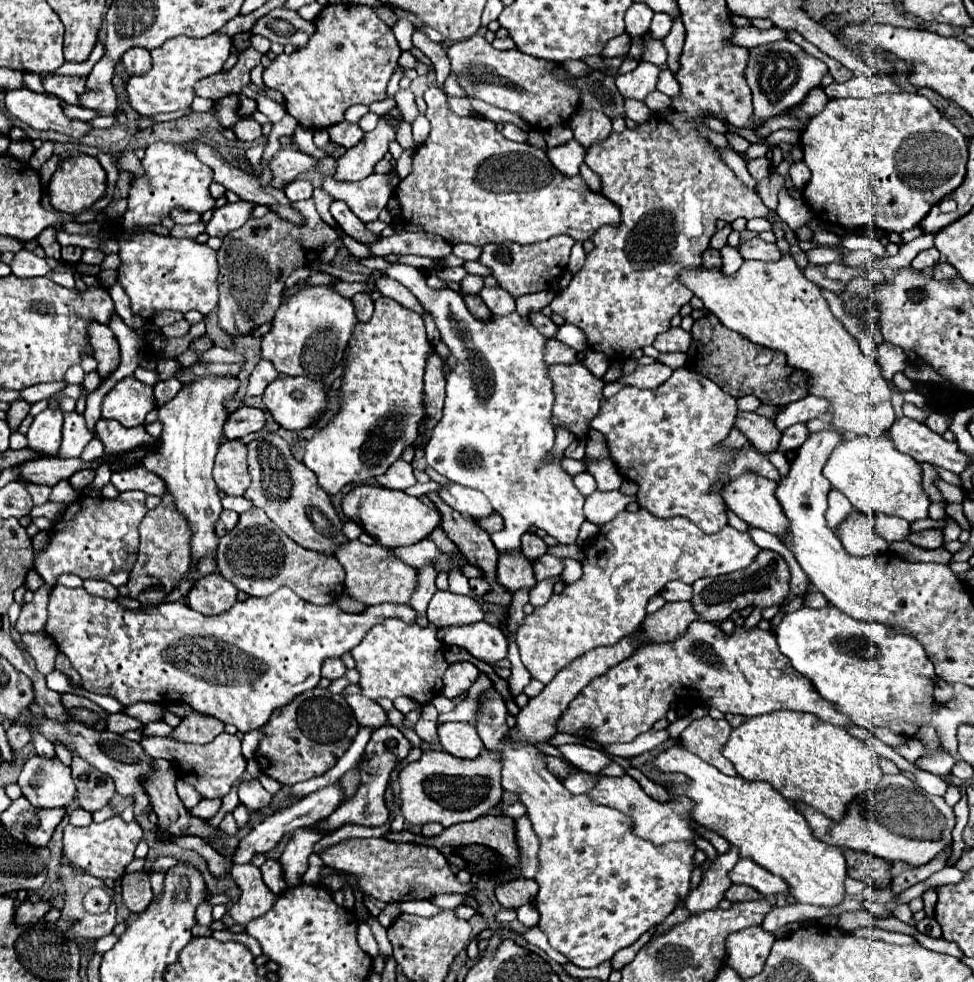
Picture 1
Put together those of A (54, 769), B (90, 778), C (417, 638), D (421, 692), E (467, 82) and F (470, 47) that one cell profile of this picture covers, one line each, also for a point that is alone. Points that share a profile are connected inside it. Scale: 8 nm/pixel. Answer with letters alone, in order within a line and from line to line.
A
B
C D
E F

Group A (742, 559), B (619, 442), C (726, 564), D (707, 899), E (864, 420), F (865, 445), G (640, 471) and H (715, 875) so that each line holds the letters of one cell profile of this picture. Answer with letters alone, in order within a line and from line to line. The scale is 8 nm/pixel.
A C
B G
D H
E
F

